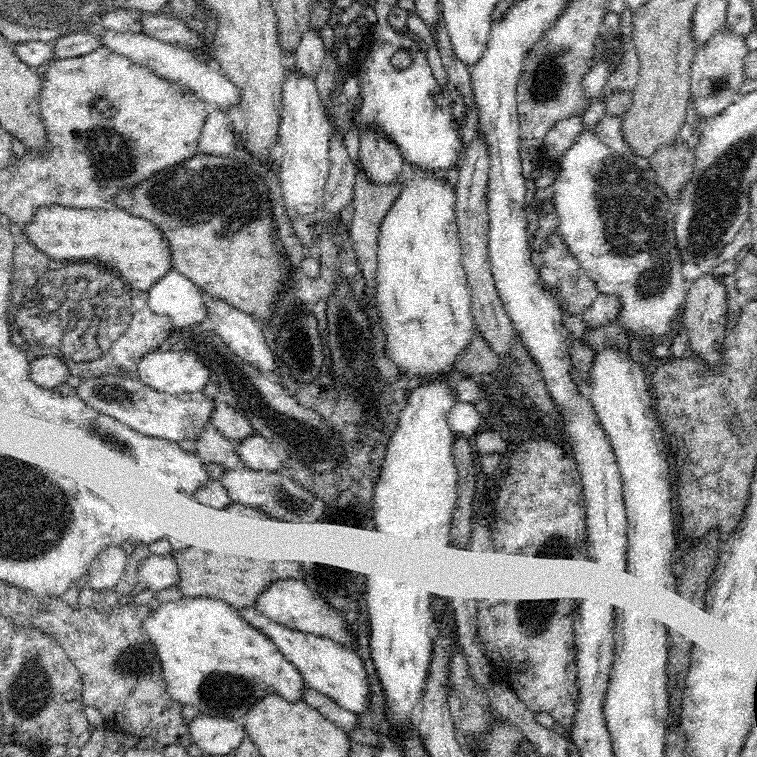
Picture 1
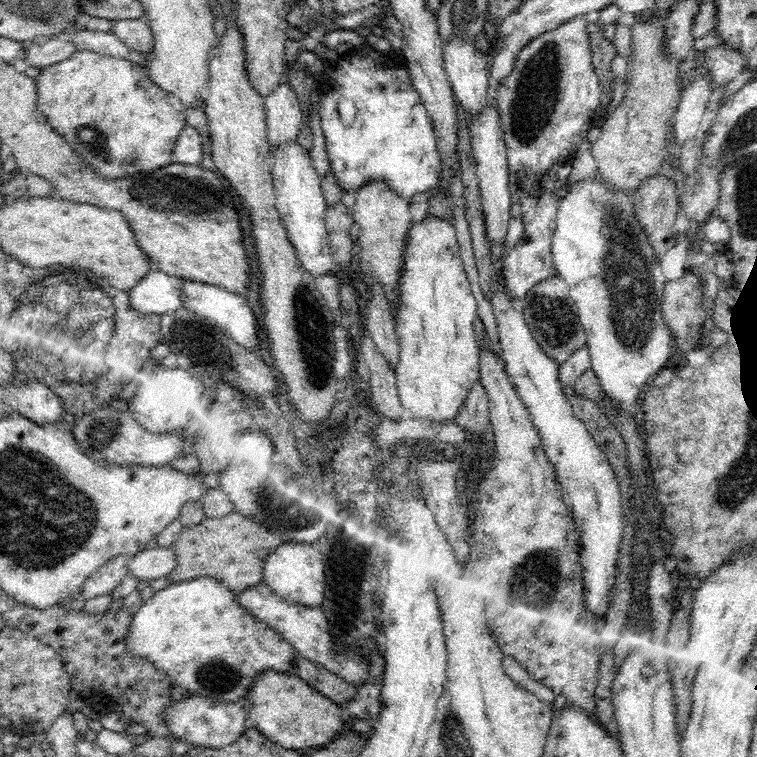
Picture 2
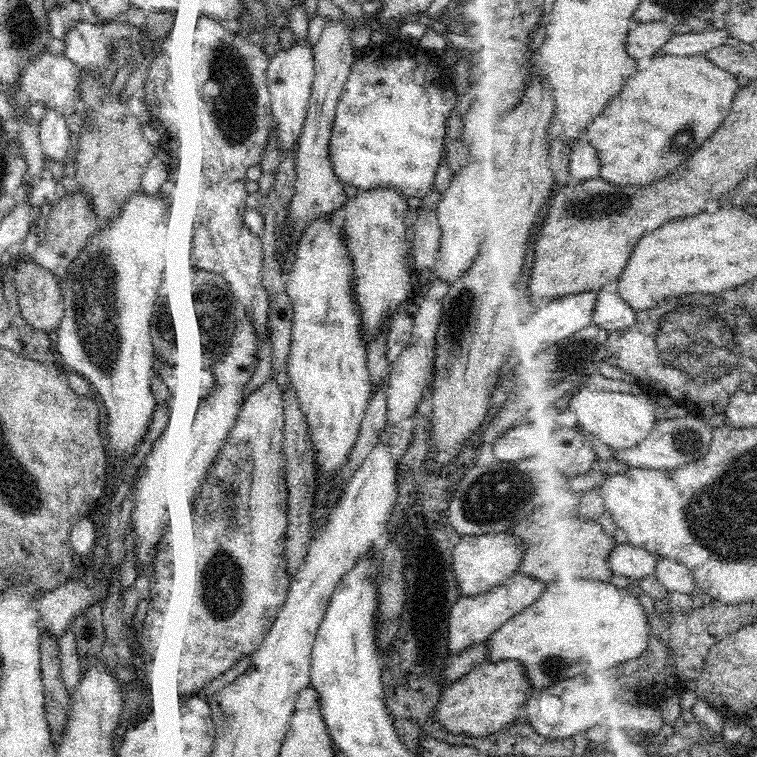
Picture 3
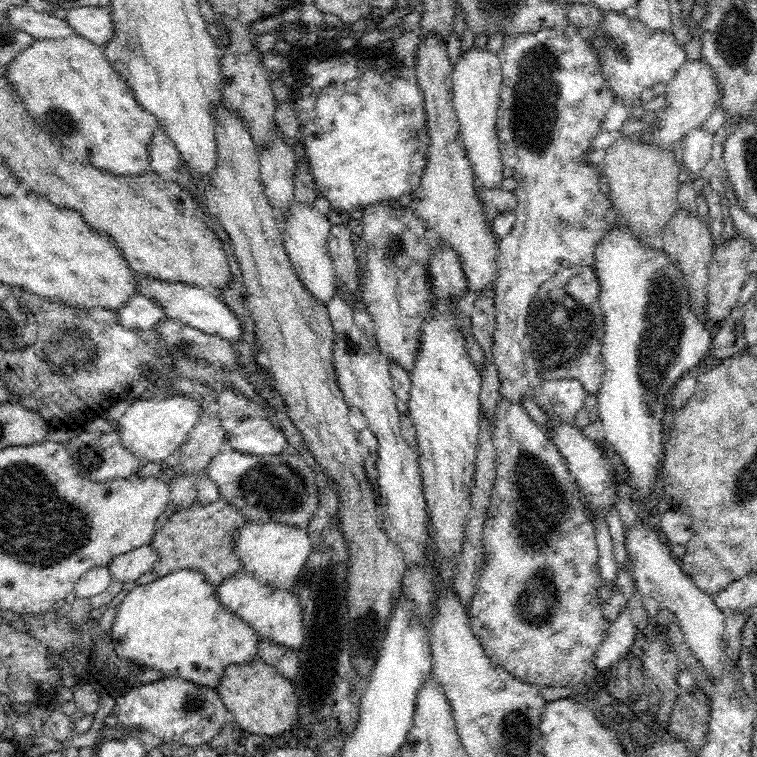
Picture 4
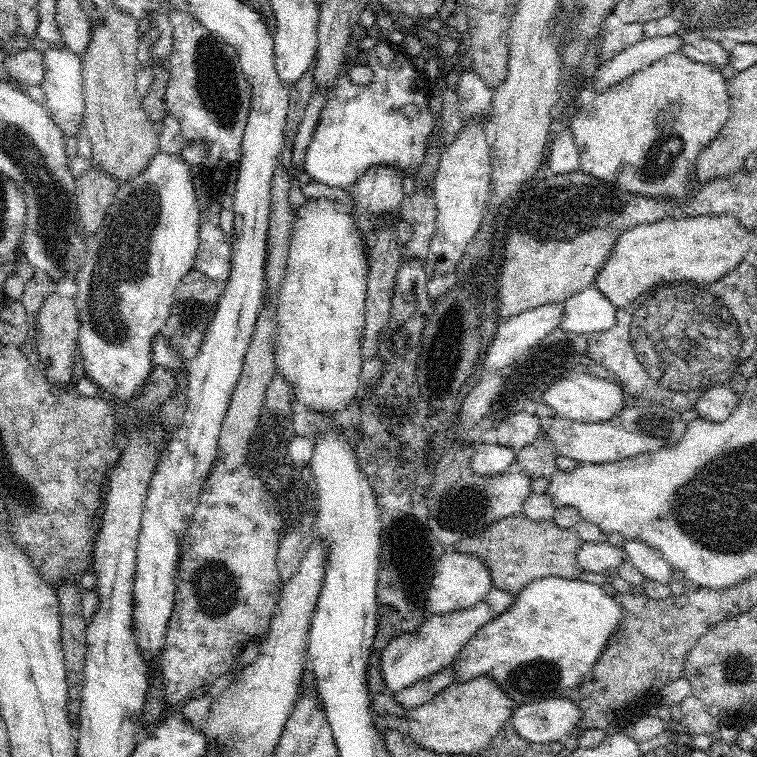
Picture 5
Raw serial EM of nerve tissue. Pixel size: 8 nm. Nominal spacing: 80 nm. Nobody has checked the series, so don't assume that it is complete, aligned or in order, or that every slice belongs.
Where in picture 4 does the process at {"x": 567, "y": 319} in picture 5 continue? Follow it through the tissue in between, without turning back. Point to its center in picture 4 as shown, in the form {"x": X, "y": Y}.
{"x": 143, "y": 313}

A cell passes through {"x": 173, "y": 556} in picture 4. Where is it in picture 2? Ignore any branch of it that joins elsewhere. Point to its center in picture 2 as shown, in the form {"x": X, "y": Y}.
{"x": 234, "y": 548}

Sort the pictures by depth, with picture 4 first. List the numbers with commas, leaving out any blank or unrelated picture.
4, 3, 2, 5, 1

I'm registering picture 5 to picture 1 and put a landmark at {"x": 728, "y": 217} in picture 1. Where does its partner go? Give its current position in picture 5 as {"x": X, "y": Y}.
{"x": 41, "y": 240}

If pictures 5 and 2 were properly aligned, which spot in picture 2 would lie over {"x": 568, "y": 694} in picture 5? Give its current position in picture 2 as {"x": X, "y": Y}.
{"x": 192, "y": 699}

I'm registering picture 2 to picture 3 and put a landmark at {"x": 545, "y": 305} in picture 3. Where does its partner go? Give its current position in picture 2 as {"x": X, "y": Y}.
{"x": 221, "y": 285}

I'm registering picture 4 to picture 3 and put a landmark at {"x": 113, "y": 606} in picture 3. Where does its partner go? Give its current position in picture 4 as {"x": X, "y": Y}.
{"x": 640, "y": 604}

